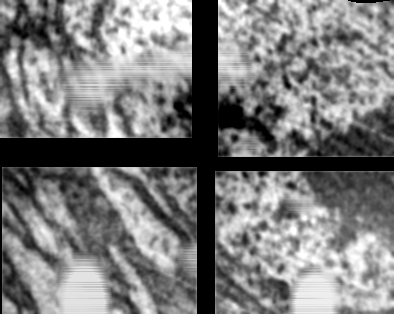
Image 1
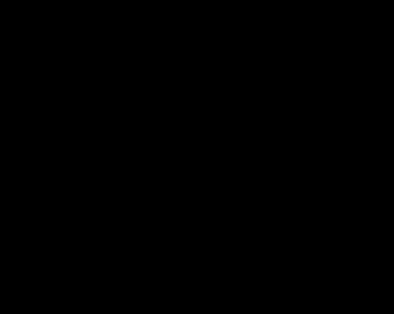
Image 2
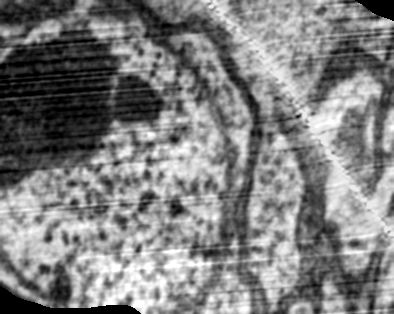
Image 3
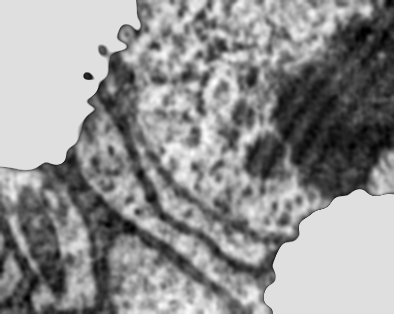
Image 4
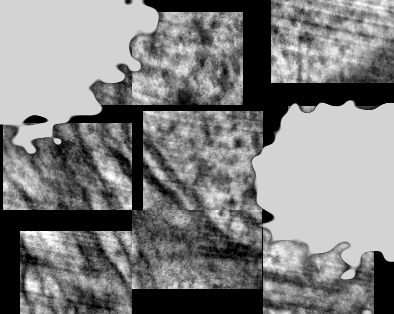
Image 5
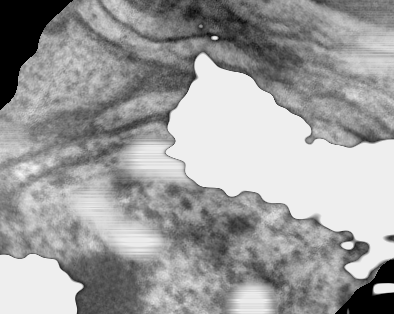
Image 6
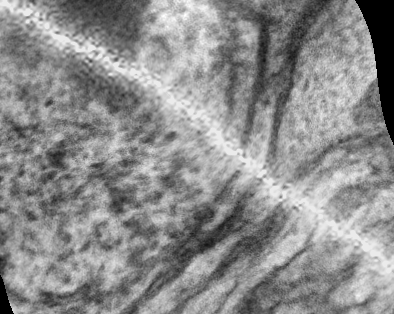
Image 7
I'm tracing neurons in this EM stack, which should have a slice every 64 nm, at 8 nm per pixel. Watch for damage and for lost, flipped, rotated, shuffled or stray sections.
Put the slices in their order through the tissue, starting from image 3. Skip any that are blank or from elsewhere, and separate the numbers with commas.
3, 4, 7, 6, 5, 1

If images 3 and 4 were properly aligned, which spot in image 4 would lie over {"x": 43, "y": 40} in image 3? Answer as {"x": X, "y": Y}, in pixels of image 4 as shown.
{"x": 377, "y": 165}

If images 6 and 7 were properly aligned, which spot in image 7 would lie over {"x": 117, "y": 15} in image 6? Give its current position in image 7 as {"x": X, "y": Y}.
{"x": 341, "y": 171}

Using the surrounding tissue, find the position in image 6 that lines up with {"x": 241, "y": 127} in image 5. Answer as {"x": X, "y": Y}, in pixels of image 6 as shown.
{"x": 198, "y": 217}

